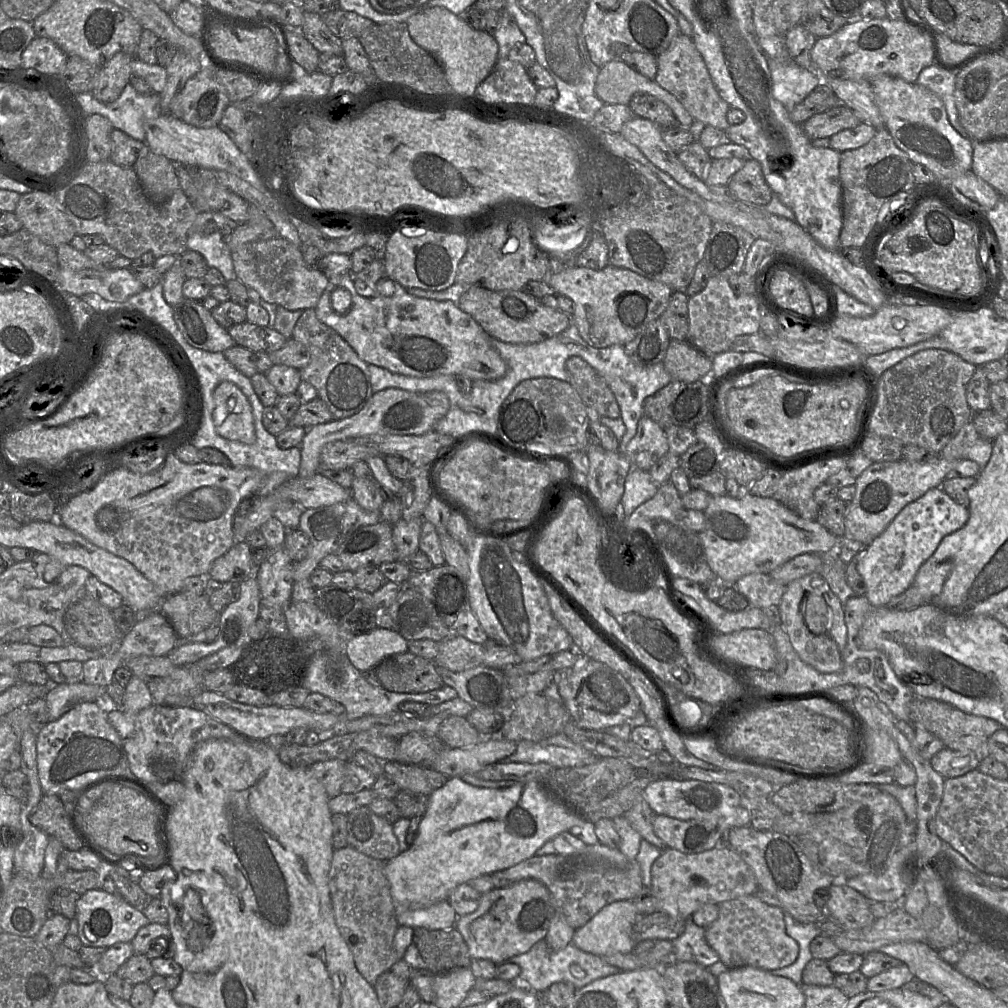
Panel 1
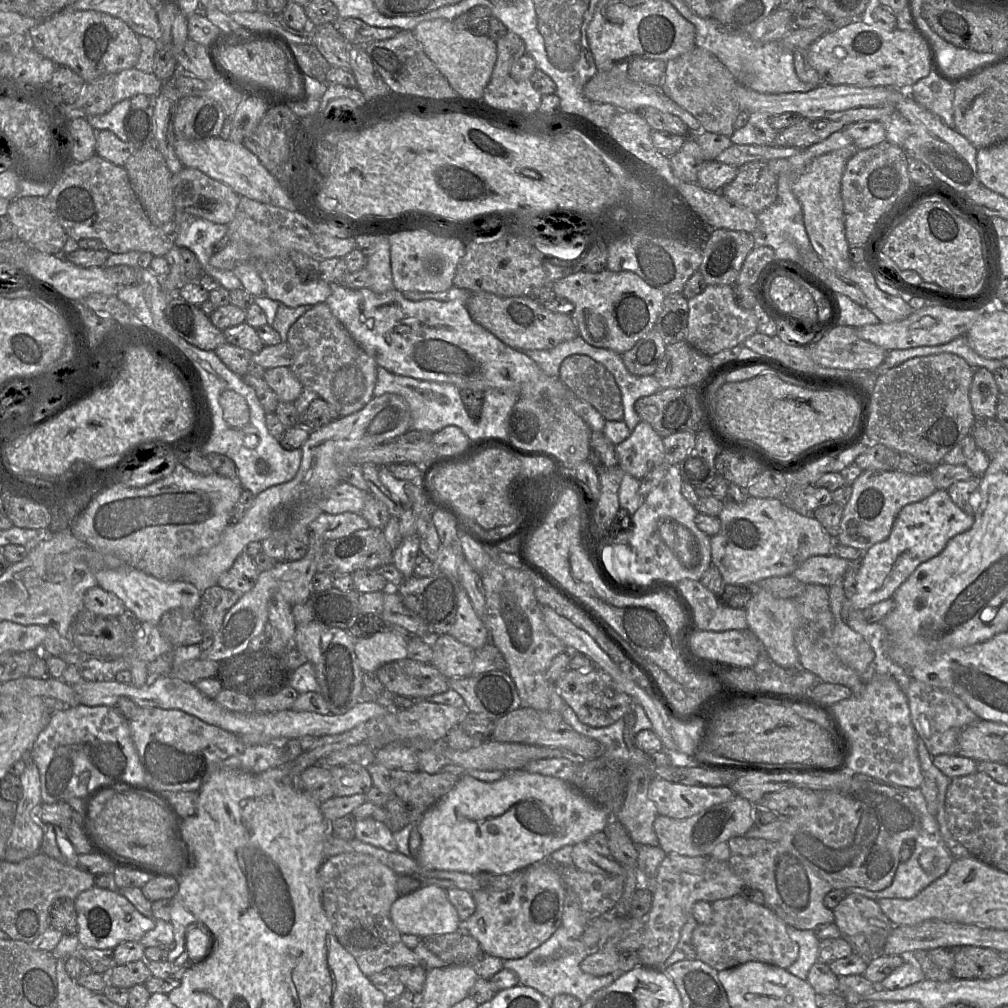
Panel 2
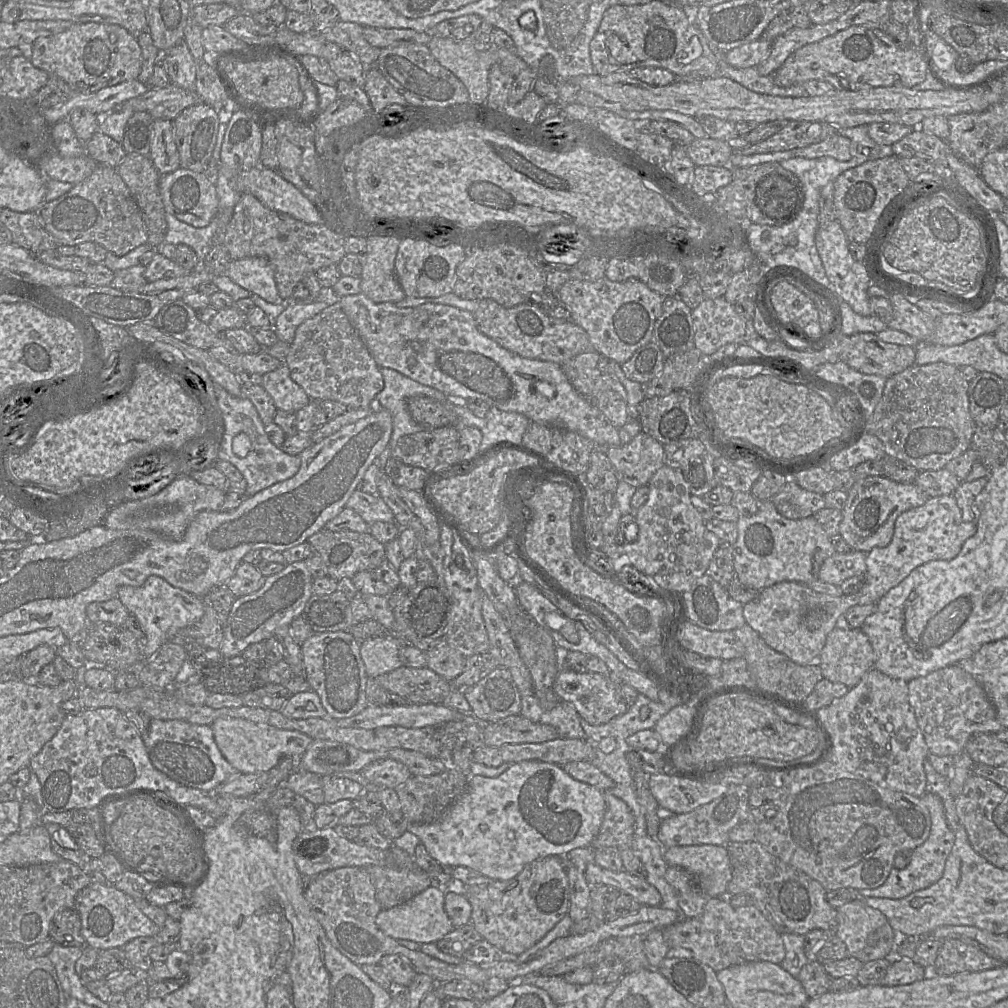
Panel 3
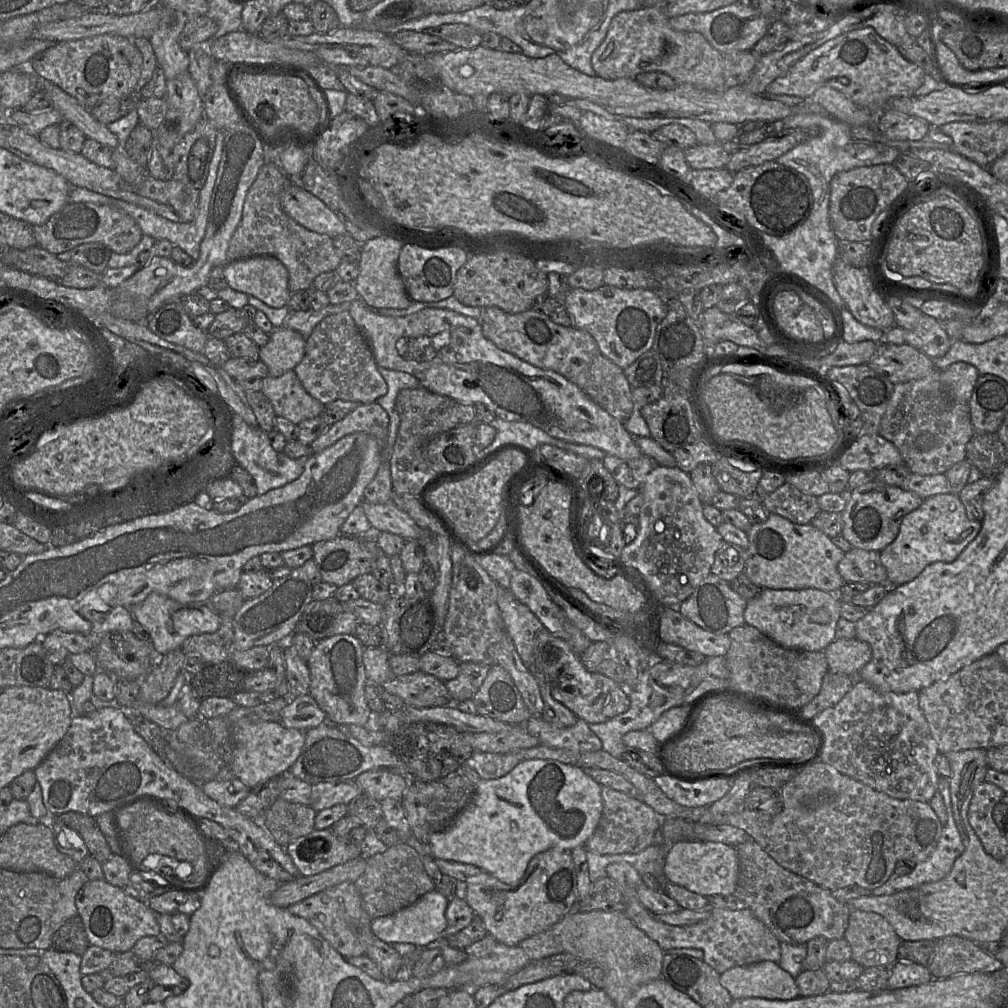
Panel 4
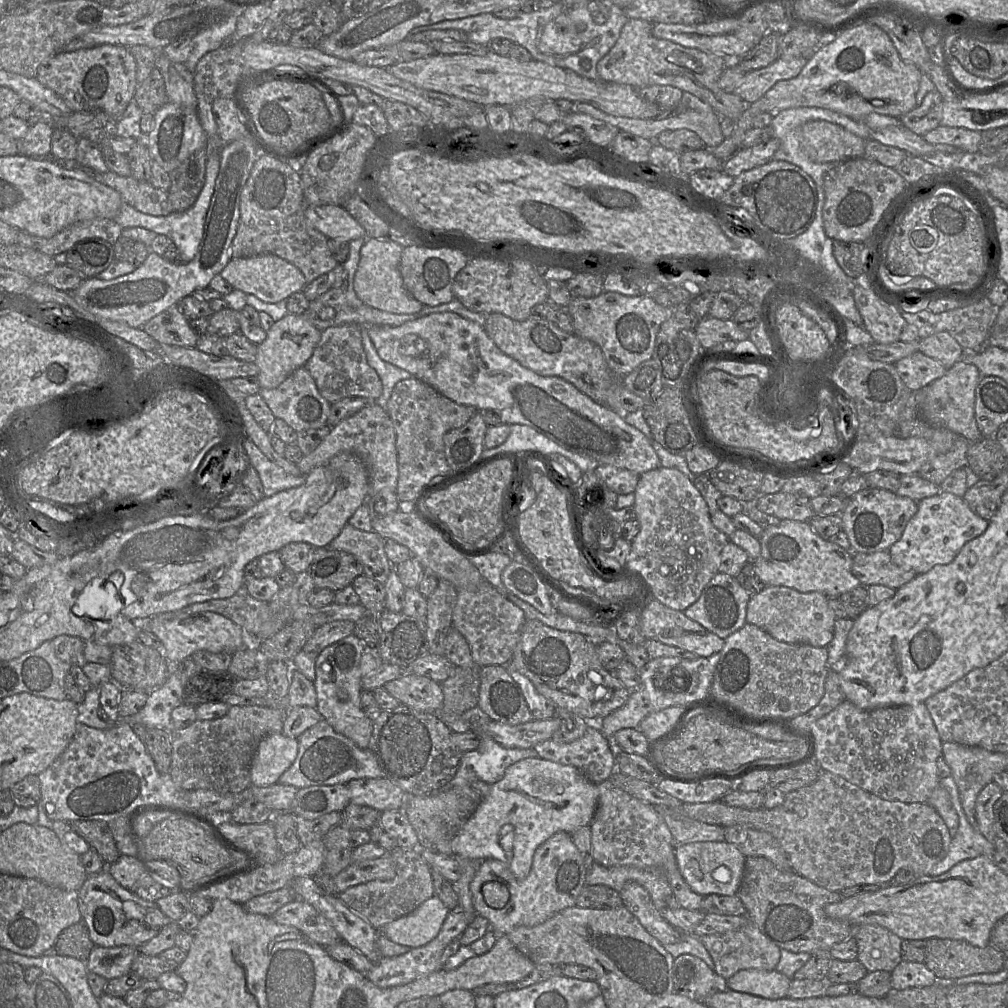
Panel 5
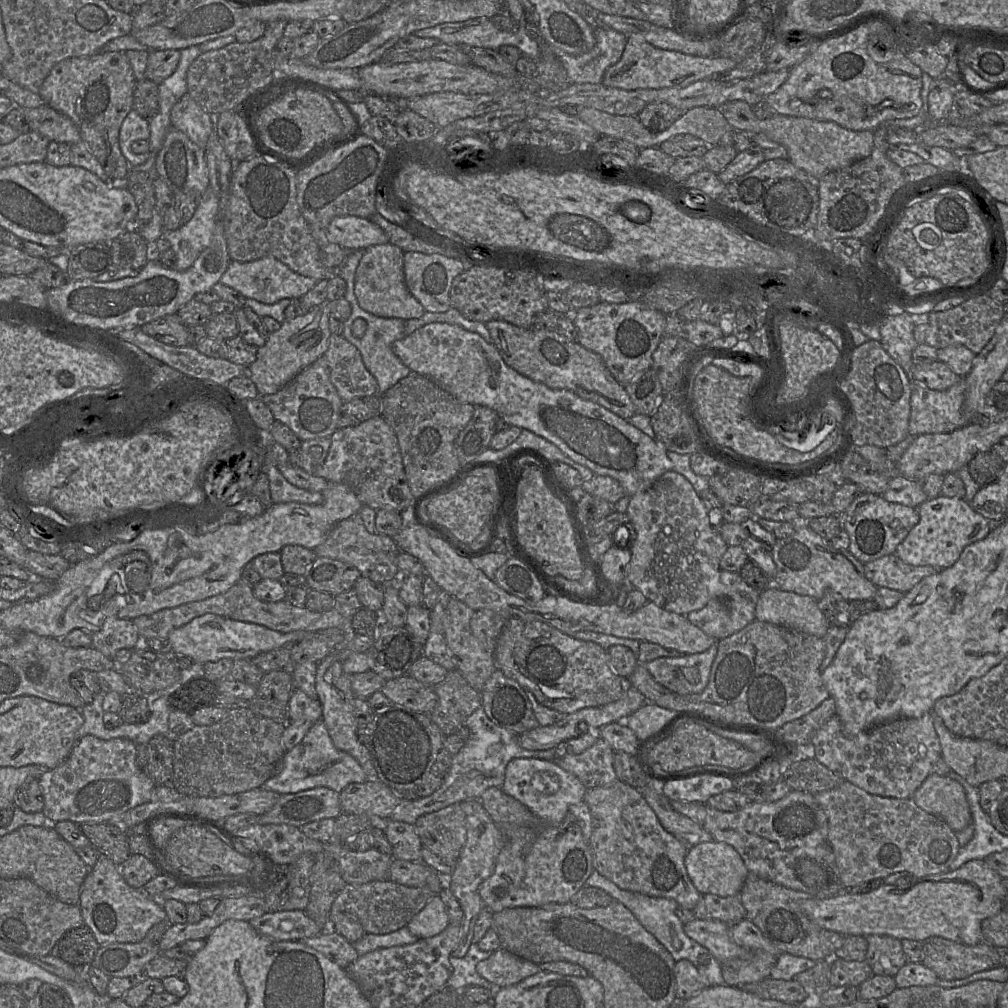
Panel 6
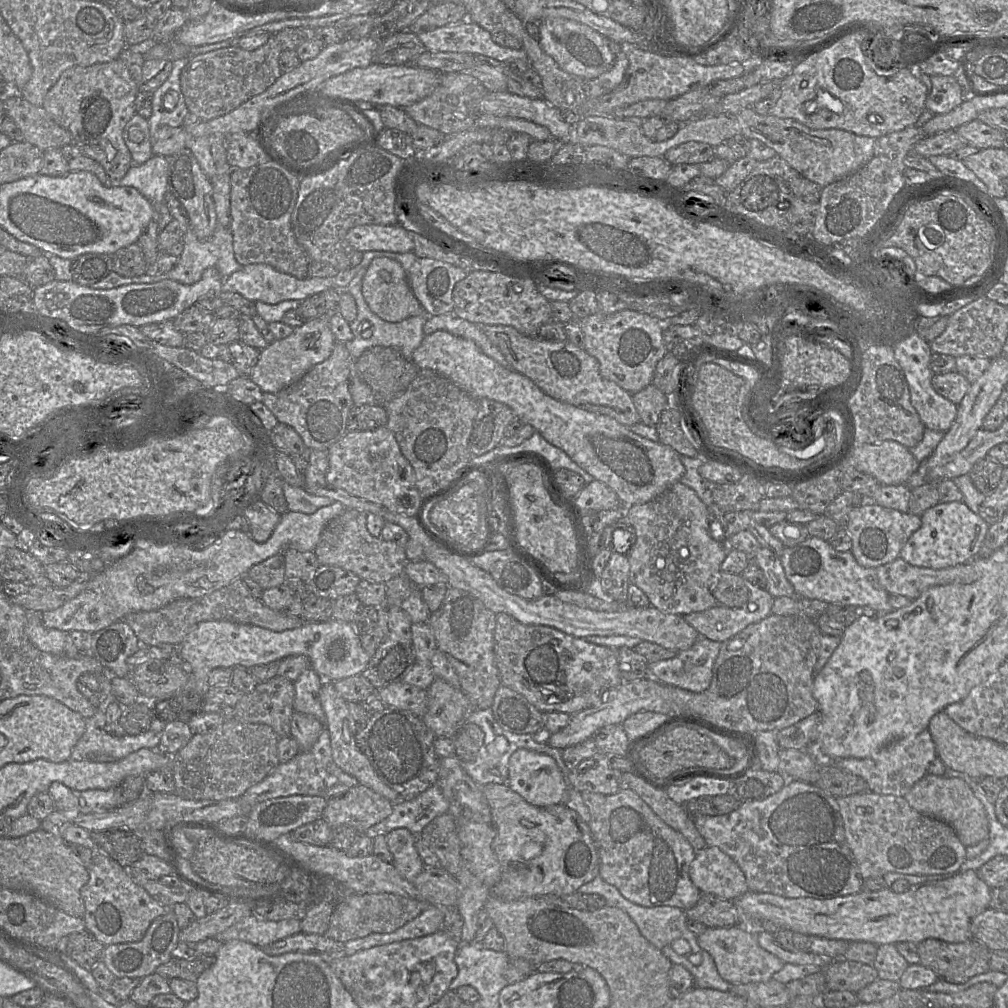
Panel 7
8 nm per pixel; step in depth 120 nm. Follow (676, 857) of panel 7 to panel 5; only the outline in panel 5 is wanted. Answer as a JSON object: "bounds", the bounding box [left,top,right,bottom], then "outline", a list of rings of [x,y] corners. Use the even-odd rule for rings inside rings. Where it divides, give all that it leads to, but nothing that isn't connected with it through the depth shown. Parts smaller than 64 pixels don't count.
{"bounds":[590,779,703,910],"outline":[[[607,779],[598,784],[599,801],[590,823],[591,857],[606,867],[632,866],[660,870],[681,907],[701,910],[703,896],[691,890],[677,866],[673,837],[656,807],[640,801]]]}

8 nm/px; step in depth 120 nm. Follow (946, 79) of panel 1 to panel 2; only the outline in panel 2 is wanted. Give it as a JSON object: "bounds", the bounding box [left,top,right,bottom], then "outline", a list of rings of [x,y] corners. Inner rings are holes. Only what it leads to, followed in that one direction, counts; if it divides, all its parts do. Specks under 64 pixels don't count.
{"bounds":[906,69,956,130],"outline":[[[930,69],[927,77],[906,91],[917,103],[939,116],[949,128],[956,130],[953,108],[955,92],[952,85]]]}

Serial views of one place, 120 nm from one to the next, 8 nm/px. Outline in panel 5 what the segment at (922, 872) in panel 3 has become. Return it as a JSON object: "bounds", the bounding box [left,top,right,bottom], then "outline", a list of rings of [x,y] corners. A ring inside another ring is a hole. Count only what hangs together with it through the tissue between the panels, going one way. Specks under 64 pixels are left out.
{"bounds":[929,775,996,876],"outline":[[[950,775],[941,778],[940,785],[950,794],[952,806],[959,816],[959,826],[951,839],[946,857],[930,870],[929,876],[942,875],[964,860],[974,859],[981,855],[991,857],[996,851],[996,846],[988,841],[967,819],[953,777]]]}

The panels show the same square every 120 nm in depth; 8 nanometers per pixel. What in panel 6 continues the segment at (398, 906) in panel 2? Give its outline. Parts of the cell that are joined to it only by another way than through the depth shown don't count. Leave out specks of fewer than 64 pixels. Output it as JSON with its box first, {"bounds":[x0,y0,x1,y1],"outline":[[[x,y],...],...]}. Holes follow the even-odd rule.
{"bounds":[406,895,449,939],"outline":[[[434,895],[423,909],[408,922],[406,927],[411,934],[419,939],[425,939],[439,934],[449,923],[442,900],[438,895]]]}

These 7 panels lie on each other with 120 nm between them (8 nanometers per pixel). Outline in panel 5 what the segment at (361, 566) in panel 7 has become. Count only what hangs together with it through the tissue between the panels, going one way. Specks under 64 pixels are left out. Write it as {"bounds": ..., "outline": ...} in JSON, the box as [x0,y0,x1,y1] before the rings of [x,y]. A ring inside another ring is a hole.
{"bounds":[327,523,392,583],"outline":[[[347,523],[327,547],[352,554],[361,563],[364,575],[386,583],[392,564],[385,552],[385,539],[374,530],[365,532]]]}

